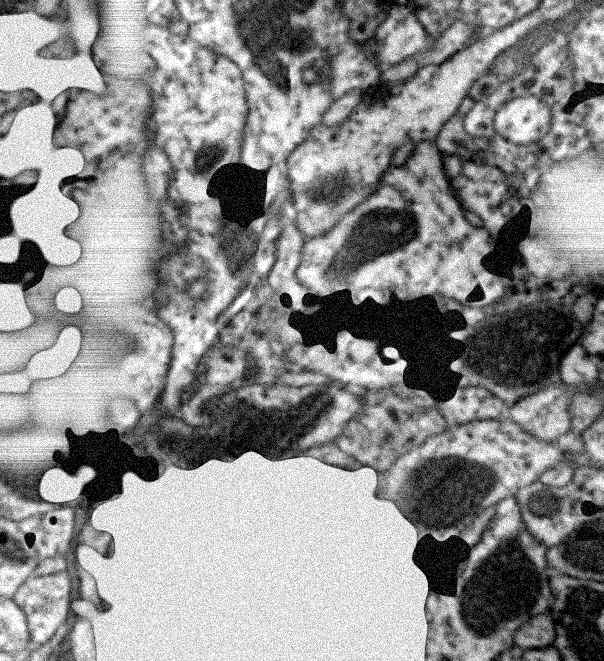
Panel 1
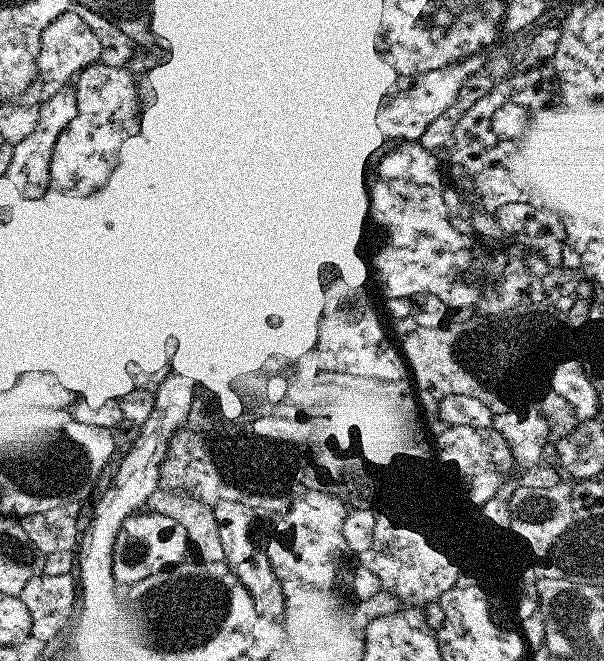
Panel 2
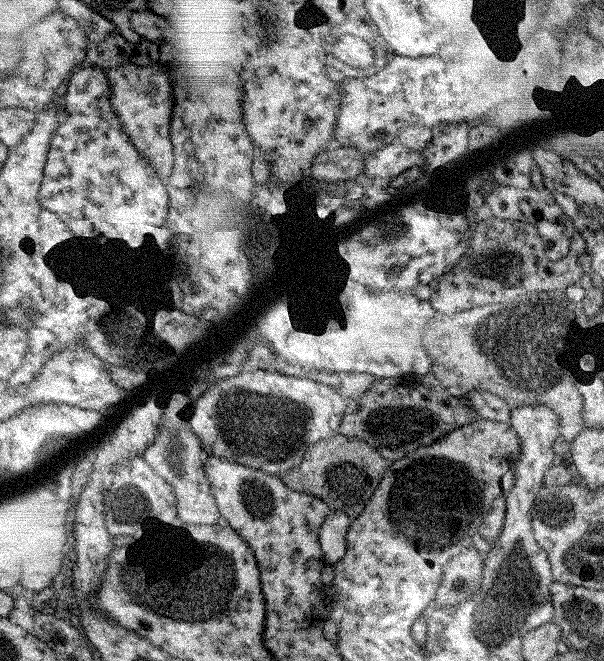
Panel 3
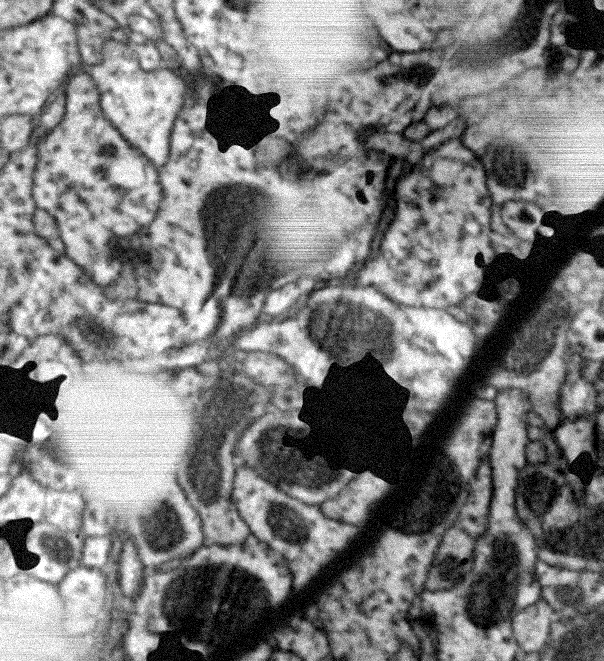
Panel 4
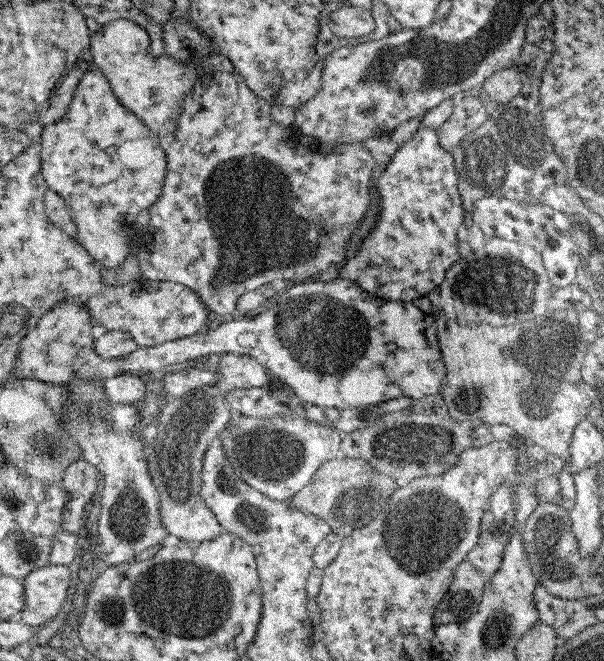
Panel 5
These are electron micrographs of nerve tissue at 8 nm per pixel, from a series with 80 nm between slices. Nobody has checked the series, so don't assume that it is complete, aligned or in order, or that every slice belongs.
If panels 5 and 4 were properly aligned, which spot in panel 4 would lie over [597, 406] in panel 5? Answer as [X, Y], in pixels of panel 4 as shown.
[585, 369]

